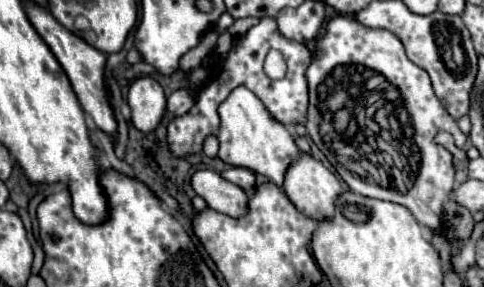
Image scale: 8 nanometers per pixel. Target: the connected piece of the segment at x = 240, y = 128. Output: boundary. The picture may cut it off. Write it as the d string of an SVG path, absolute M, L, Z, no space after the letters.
M238 86L218 108L220 114L220 152L218 158L230 166L250 168L256 174L266 176L274 184L282 186L288 168L300 158L300 150L292 138L292 134L278 124L270 112L266 112L264 104L248 90Z

